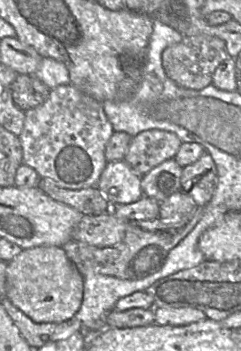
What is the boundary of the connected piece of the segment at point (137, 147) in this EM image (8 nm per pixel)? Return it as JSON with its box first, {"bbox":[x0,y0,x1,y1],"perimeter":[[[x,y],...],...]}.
{"bbox":[124,130,182,176],"perimeter":[[[146,130],[135,135],[124,162],[139,176],[143,176],[177,154],[182,142],[171,132]]]}

